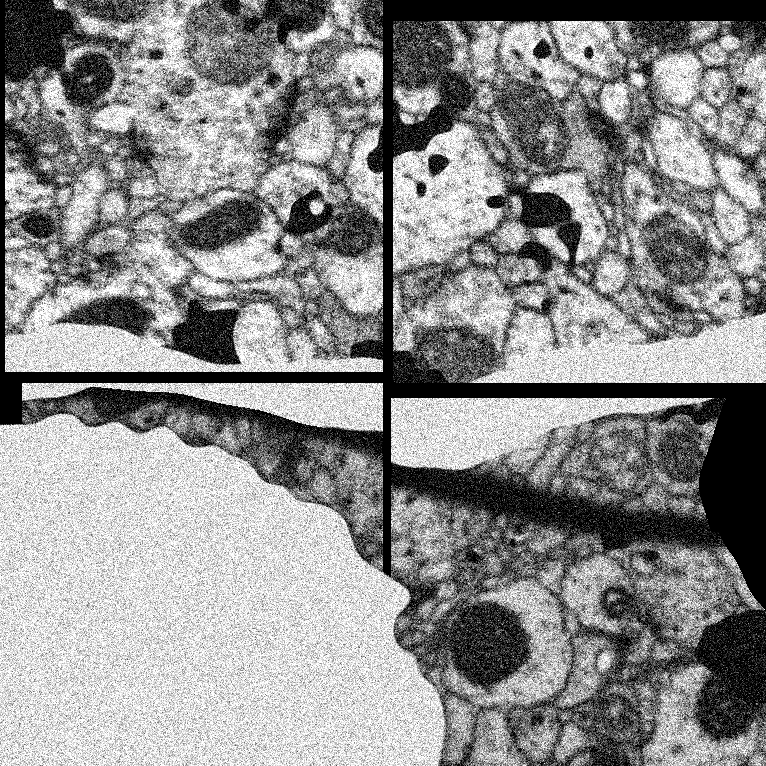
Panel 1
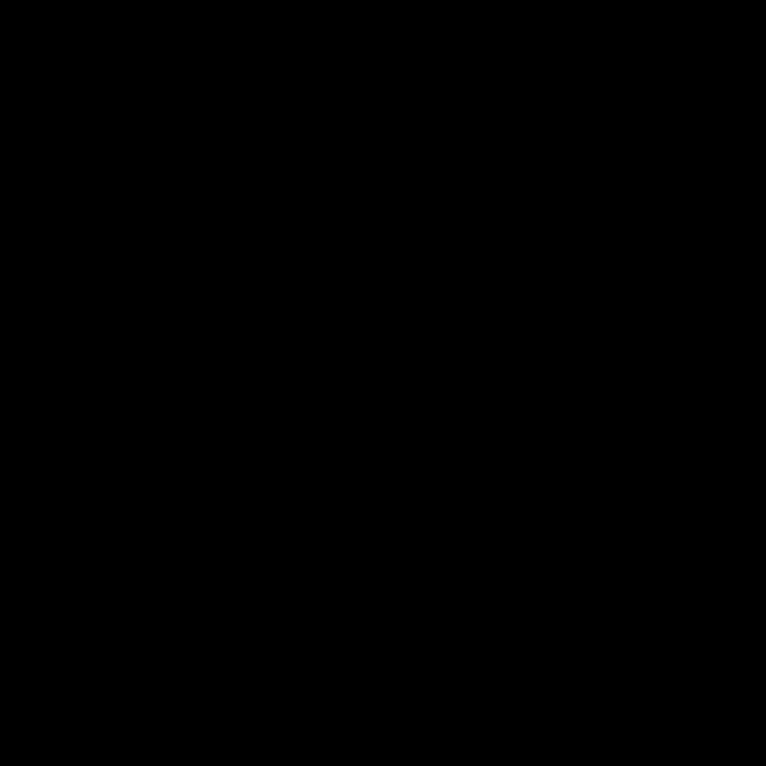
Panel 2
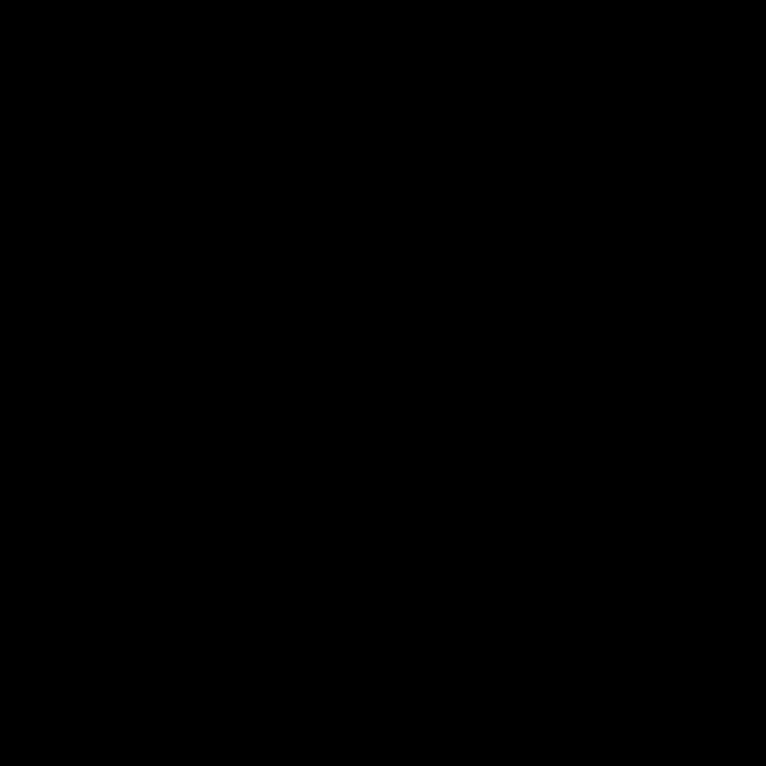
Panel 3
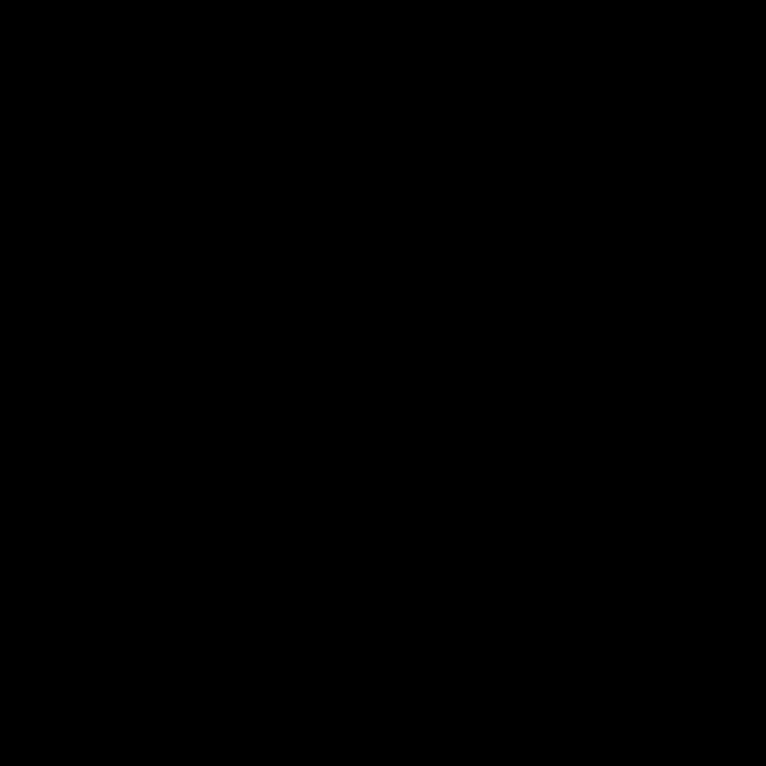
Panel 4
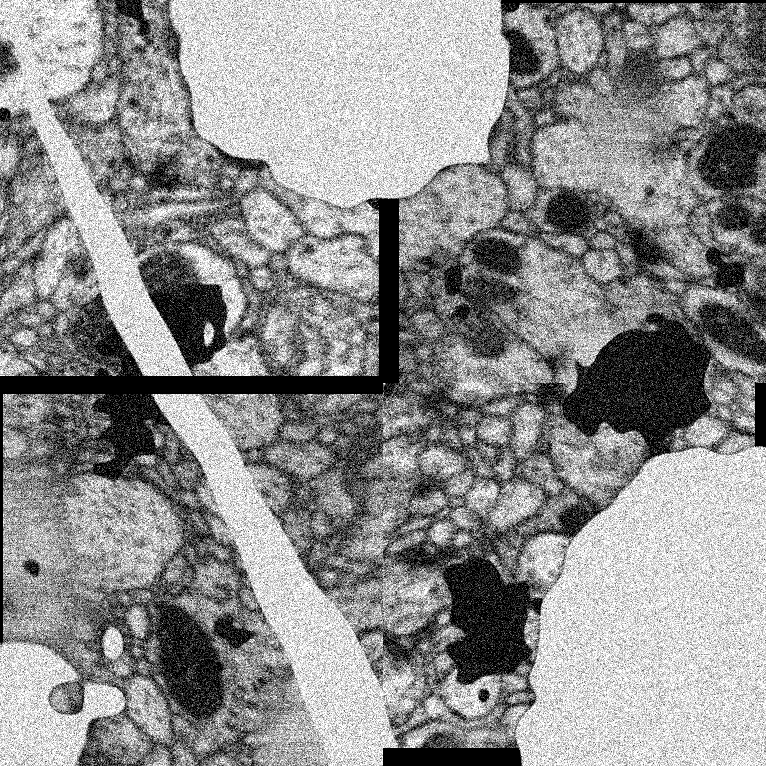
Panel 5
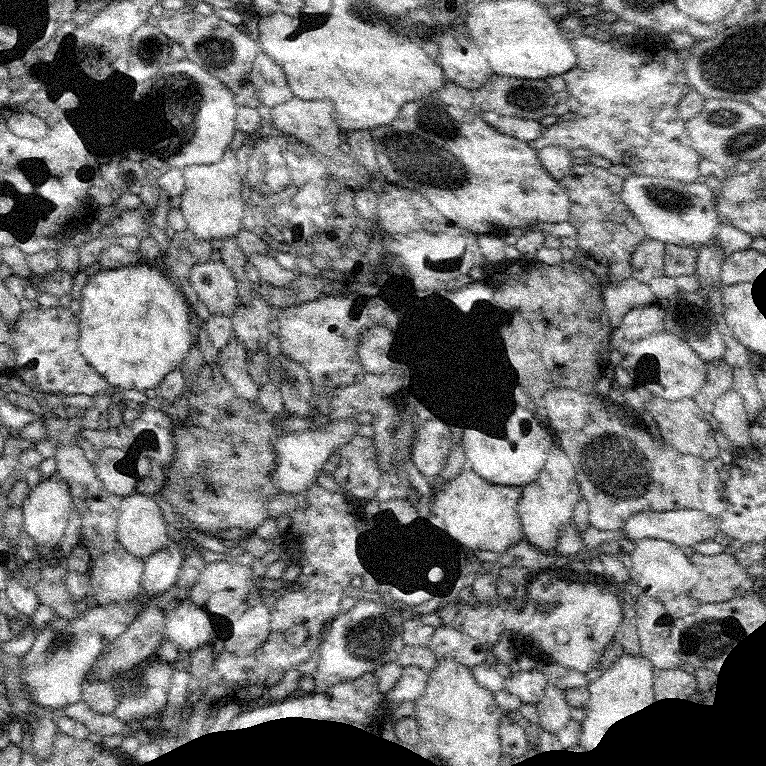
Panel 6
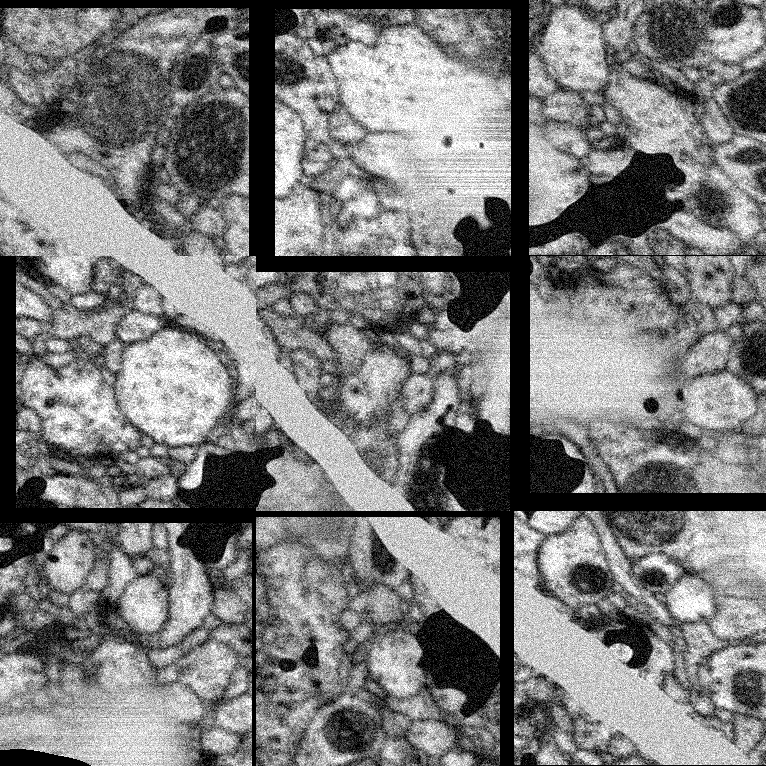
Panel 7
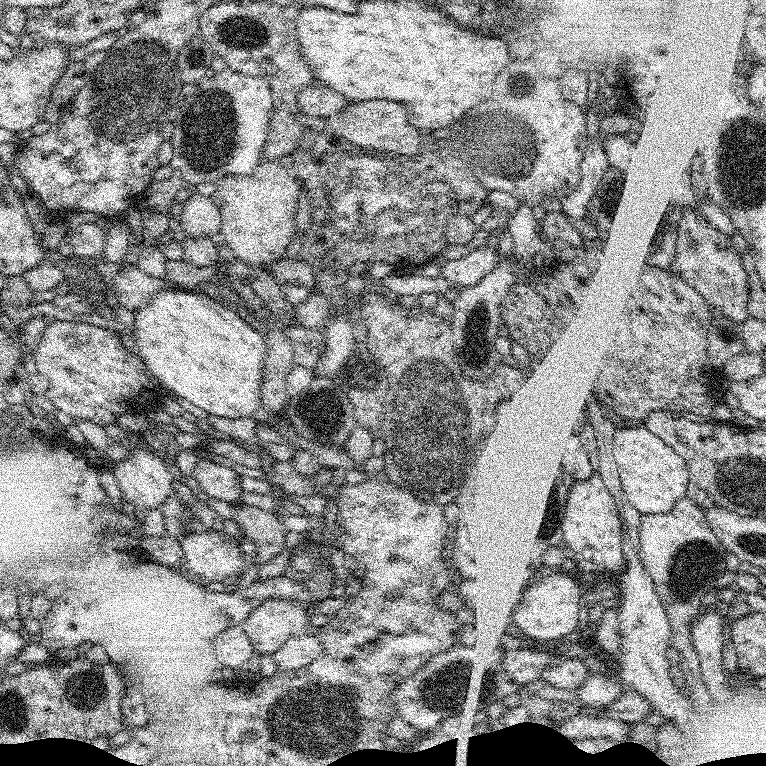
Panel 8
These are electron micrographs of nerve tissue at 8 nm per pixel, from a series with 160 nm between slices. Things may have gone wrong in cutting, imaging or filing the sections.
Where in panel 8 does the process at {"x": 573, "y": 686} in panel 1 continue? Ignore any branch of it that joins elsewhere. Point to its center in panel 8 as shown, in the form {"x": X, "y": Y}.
{"x": 590, "y": 515}

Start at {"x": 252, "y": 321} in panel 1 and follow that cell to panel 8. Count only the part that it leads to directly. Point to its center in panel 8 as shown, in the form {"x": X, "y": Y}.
{"x": 258, "y": 214}

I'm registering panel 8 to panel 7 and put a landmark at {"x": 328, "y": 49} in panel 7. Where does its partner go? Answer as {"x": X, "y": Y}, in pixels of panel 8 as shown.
{"x": 301, "y": 16}

